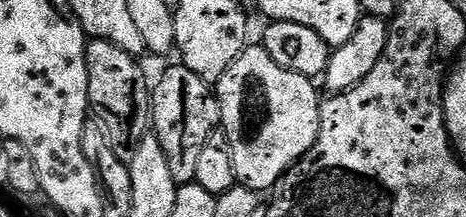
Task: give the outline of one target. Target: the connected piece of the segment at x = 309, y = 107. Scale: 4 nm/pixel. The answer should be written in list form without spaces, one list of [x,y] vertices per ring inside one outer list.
[[[247,45],[240,57],[228,65],[228,73],[224,73],[216,85],[216,94],[222,114],[220,127],[225,131],[226,143],[230,146],[234,178],[241,186],[250,187],[259,193],[269,192],[312,149],[322,128],[320,98],[314,86],[315,80],[276,65],[276,61],[272,61],[266,48],[261,45]]]

